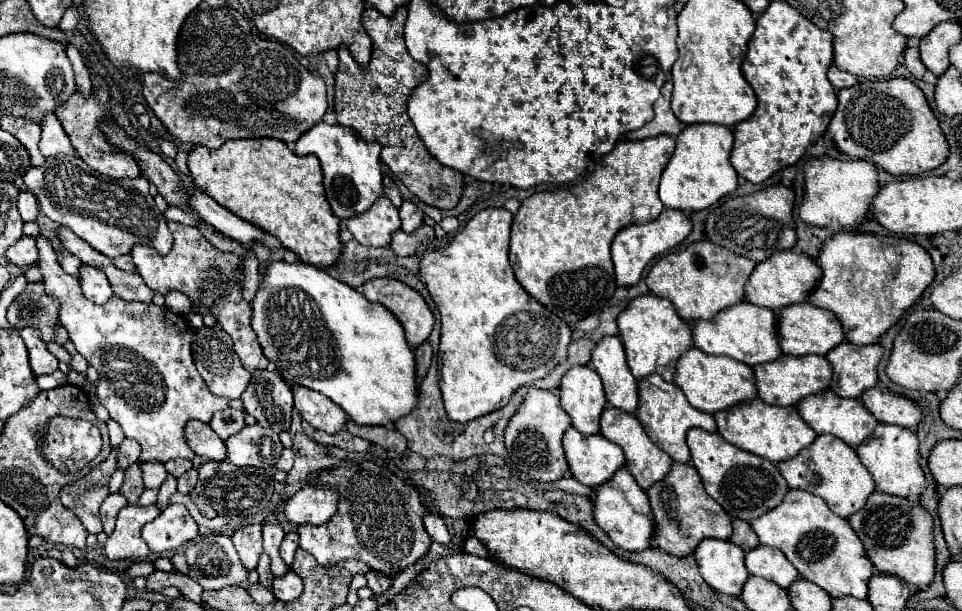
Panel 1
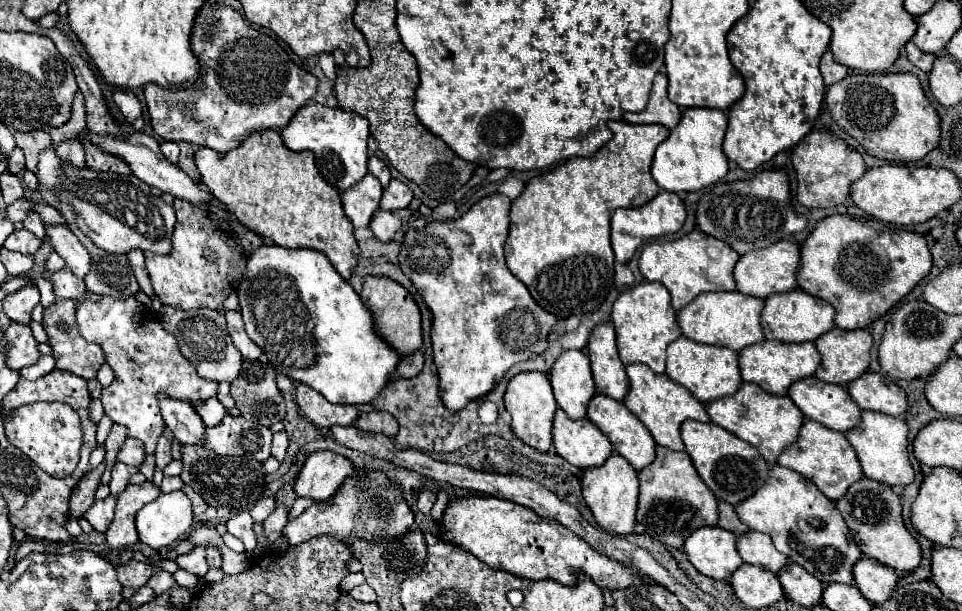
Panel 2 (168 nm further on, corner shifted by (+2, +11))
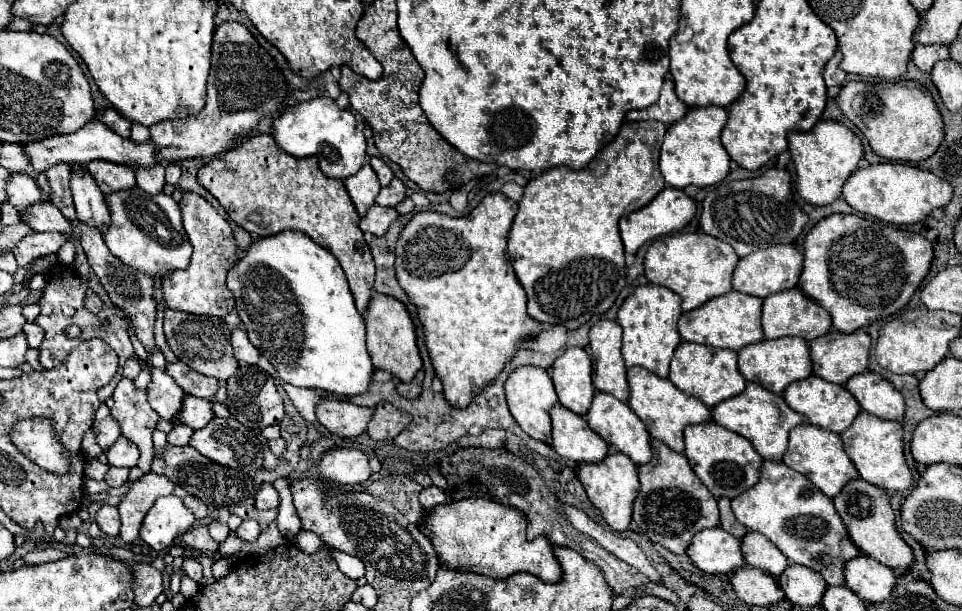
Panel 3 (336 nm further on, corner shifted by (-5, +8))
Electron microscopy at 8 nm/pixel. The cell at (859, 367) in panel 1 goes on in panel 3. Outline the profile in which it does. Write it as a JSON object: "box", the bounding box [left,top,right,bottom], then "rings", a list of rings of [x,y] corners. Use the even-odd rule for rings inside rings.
{"box":[810,330,870,384],"rings":[[[830,330],[810,342],[812,374],[834,384],[846,384],[852,376],[868,368],[870,336],[866,330],[844,334]]]}

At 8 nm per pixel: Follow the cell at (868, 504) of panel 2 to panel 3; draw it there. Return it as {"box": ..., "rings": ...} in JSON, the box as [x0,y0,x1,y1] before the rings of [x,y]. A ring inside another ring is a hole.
{"box":[834,478,914,568],"rings":[[[856,478],[856,480],[848,482],[844,486],[844,490],[834,498],[834,506],[836,506],[836,512],[840,514],[842,522],[846,524],[846,530],[848,530],[852,542],[866,556],[872,556],[890,568],[910,568],[910,564],[914,560],[912,548],[896,532],[894,512],[892,512],[892,506],[890,506],[884,490]]]}

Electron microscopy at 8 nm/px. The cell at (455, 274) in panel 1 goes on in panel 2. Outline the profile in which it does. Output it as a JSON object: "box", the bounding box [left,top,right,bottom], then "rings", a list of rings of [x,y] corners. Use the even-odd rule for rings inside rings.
{"box":[399,193,557,411],"rings":[[[493,193],[477,201],[459,219],[429,223],[421,231],[411,229],[403,239],[399,263],[433,313],[433,361],[439,375],[439,393],[449,411],[461,411],[473,399],[483,399],[509,367],[547,351],[549,333],[557,323],[557,317],[539,307],[527,287],[505,265],[503,245],[509,233],[509,211],[511,199]]]}

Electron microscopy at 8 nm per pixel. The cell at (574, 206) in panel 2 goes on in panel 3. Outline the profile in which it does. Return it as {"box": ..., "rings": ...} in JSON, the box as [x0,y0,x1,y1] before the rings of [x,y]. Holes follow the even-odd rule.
{"box":[508,122,666,330],"rings":[[[624,122],[614,142],[602,148],[586,168],[570,170],[568,166],[556,166],[524,186],[524,196],[518,202],[518,214],[508,234],[508,254],[516,278],[526,290],[528,314],[534,320],[576,330],[614,304],[626,284],[624,246],[618,232],[618,220],[628,212],[644,208],[664,190],[666,182],[658,168],[658,152],[664,134],[666,124],[662,122]]]}

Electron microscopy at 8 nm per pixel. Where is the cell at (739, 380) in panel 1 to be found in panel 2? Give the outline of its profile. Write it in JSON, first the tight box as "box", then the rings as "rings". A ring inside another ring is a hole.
{"box":[667,337,743,403],"rings":[[[679,337],[667,347],[667,375],[691,391],[701,403],[711,403],[713,399],[733,395],[743,379],[739,375],[737,353],[719,345],[699,345],[687,337]]]}

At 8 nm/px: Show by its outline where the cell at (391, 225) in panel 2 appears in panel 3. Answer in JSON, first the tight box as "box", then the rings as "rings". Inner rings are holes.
{"box":[360,204,398,236],"rings":[[[372,204],[368,208],[366,218],[360,220],[360,230],[372,232],[374,236],[382,236],[396,218],[398,218],[398,212],[394,208],[382,208],[378,204]]]}

